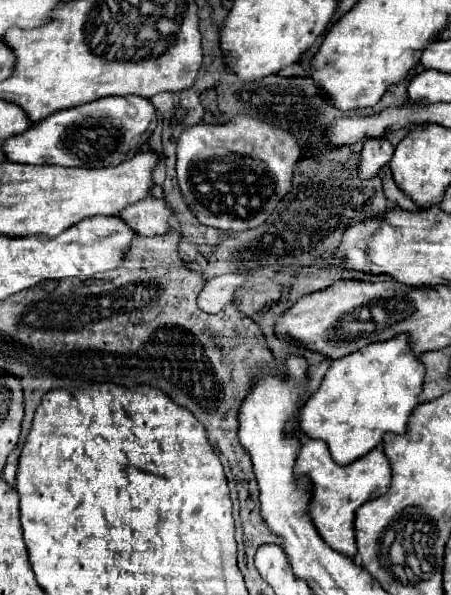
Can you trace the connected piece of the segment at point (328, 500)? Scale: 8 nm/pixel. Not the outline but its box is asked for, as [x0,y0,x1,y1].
[294,439,390,557]

